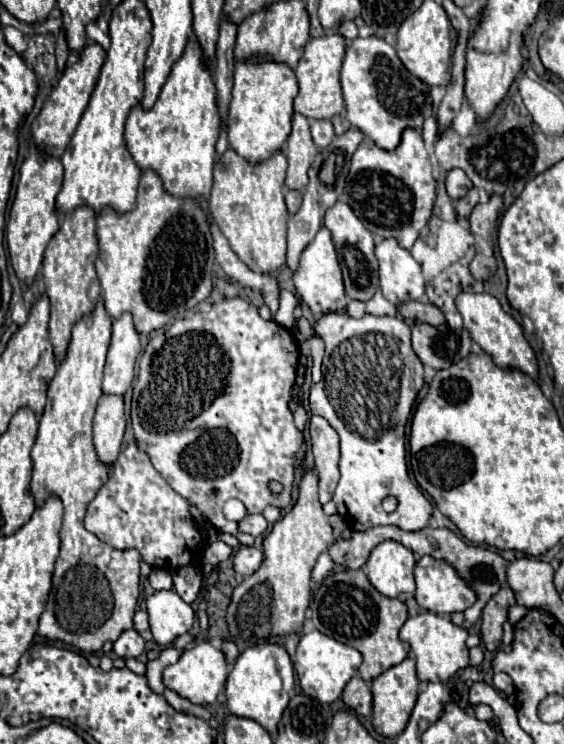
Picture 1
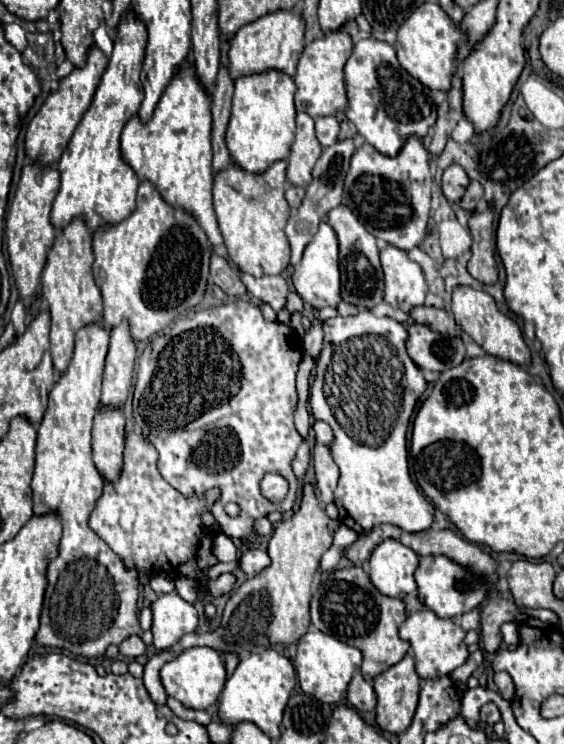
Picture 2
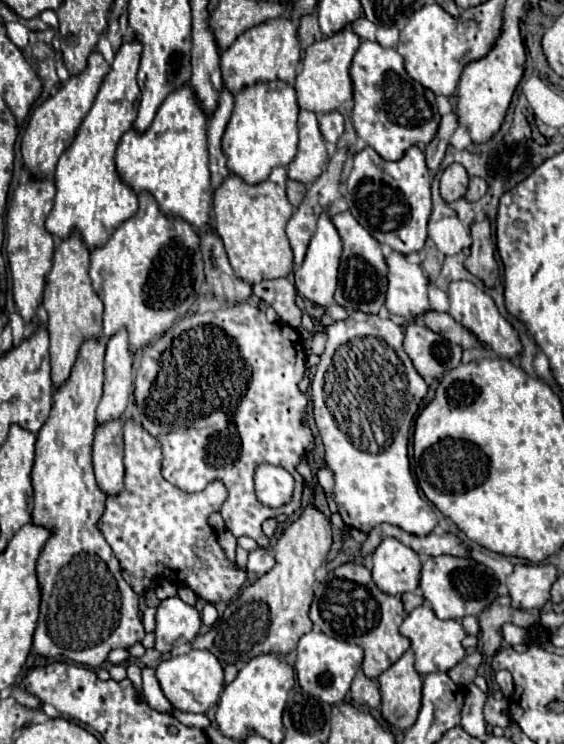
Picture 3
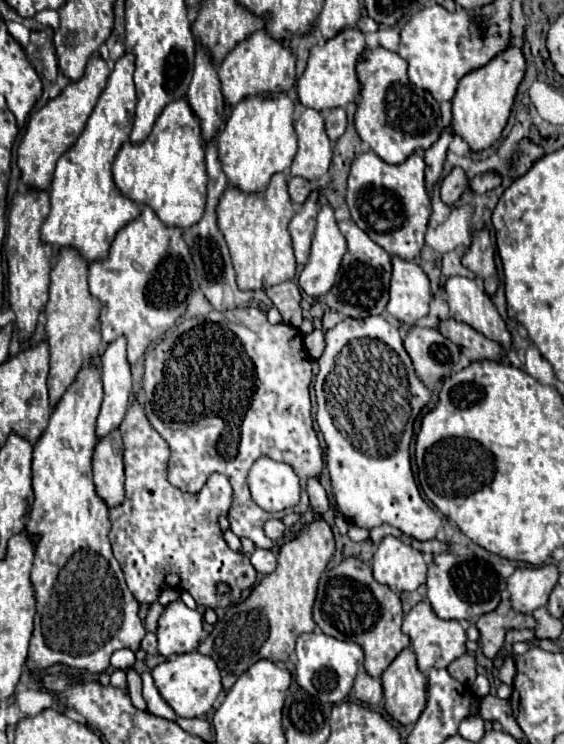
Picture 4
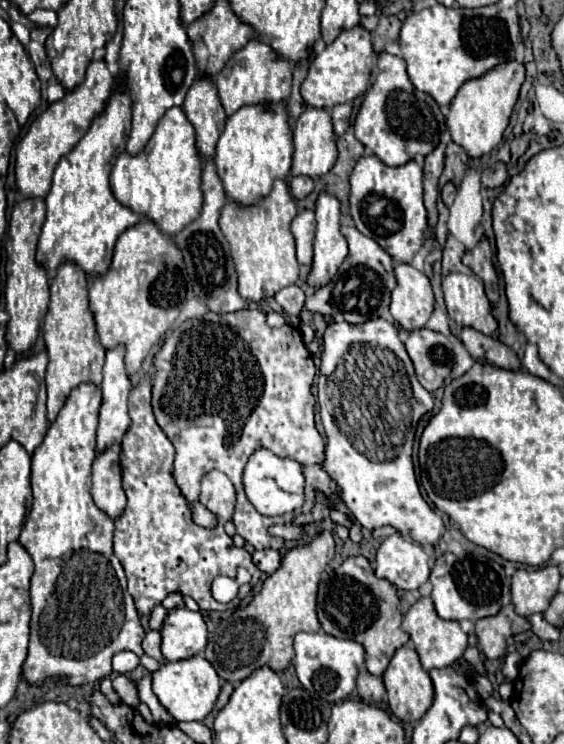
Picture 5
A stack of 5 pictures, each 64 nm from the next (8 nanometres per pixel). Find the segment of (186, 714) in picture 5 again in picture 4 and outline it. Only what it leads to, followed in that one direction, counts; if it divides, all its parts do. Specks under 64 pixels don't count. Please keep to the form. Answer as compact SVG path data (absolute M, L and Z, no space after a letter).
M196 650L160 662L152 670L152 676L154 676L156 688L160 690L162 698L174 708L174 712L178 716L184 716L184 718L204 716L208 710L212 710L216 696L222 692L220 670L218 670L216 662L210 656L204 656Z

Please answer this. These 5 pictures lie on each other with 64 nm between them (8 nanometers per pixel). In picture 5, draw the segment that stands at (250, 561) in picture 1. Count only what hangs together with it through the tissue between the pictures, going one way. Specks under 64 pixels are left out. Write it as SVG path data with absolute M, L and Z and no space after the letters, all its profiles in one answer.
M256 550L252 554L252 560L256 568L264 574L272 574L280 566L280 554L276 550Z

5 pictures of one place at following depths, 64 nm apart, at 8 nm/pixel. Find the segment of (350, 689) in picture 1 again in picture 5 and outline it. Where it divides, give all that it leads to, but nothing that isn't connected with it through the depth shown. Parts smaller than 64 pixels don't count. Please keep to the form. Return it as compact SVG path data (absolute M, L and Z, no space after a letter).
M364 666L360 668L360 674L358 674L358 680L356 680L356 690L358 690L358 696L366 702L366 704L376 704L382 700L384 696L384 684L382 684L382 678L378 676L372 676Z

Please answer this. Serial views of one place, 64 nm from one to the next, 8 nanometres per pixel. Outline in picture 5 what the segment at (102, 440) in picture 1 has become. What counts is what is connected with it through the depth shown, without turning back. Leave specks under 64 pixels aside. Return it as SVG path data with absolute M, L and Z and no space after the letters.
M112 444L98 452L92 464L92 498L110 518L120 516L126 504L122 490L122 468L120 468L120 444Z

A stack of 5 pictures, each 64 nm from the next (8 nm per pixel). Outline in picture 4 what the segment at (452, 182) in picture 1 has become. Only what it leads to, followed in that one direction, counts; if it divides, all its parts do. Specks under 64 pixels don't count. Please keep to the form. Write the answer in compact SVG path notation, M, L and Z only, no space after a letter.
M454 166L450 170L450 174L444 176L442 184L440 184L440 196L442 196L442 202L452 206L464 192L466 192L466 186L468 186L468 178L464 174L464 170L460 166Z

